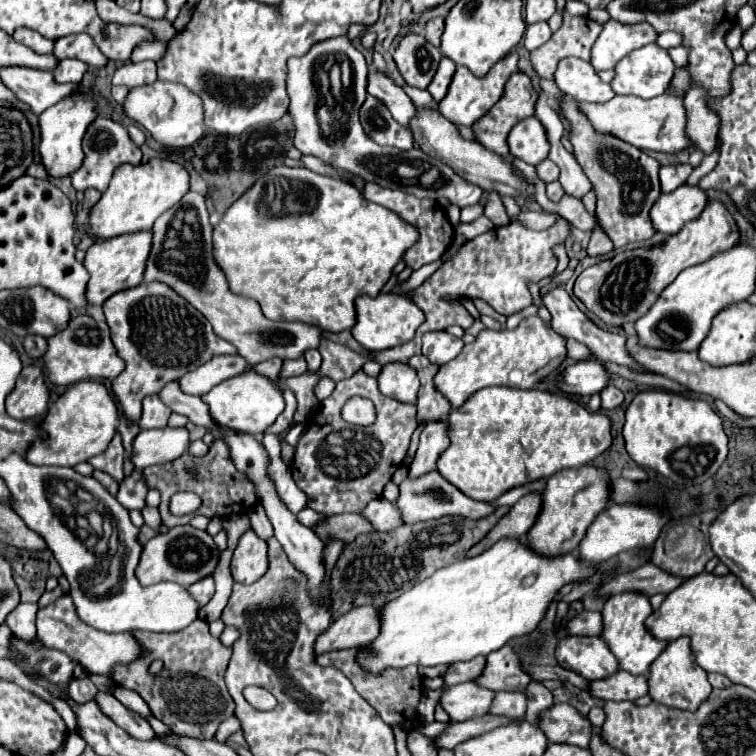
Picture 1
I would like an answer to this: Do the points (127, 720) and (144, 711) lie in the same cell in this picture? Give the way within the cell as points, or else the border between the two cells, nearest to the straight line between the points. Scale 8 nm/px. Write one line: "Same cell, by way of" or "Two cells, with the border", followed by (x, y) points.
Two cells, with the border (113, 694), (126, 708), (129, 708), (130, 710), (132, 710), (132, 712), (136, 712), (138, 716), (141, 716), (142, 718), (146, 719)

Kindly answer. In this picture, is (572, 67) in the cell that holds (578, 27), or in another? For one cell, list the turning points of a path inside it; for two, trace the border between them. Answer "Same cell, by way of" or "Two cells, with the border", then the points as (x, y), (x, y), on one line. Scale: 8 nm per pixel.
Two cells, with the border (554, 79), (557, 65), (564, 58), (576, 57), (591, 63)

